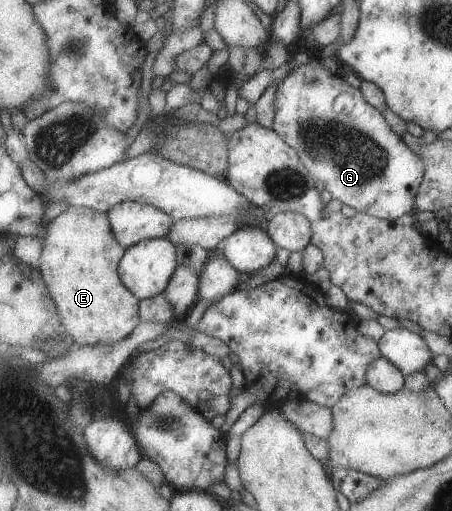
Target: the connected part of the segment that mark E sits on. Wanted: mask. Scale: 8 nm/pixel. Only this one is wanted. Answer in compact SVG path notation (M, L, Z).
M69 206L49 222L48 235L42 244L38 269L72 342L114 345L129 337L143 323L140 299L121 279L119 267L127 248L118 241L108 212Z

